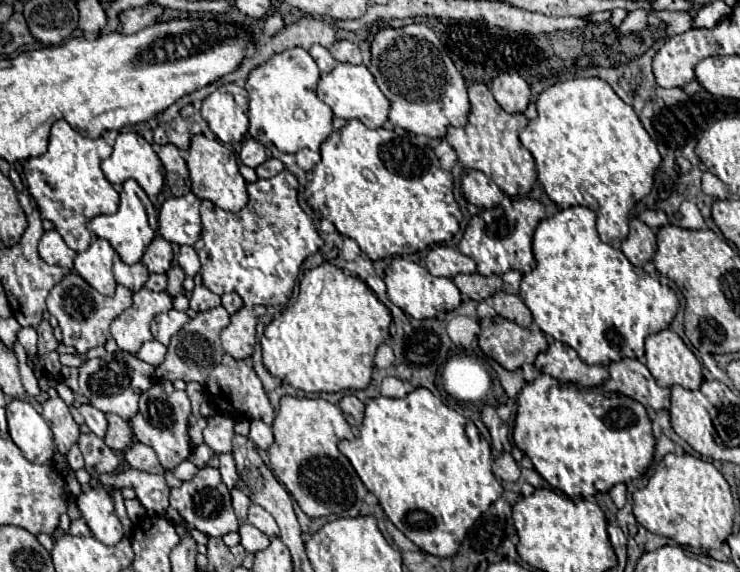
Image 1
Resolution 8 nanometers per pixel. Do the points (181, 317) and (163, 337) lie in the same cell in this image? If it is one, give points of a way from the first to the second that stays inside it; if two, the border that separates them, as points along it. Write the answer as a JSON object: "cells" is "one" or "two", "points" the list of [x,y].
{"cells":"one","points":[[171,329]]}

